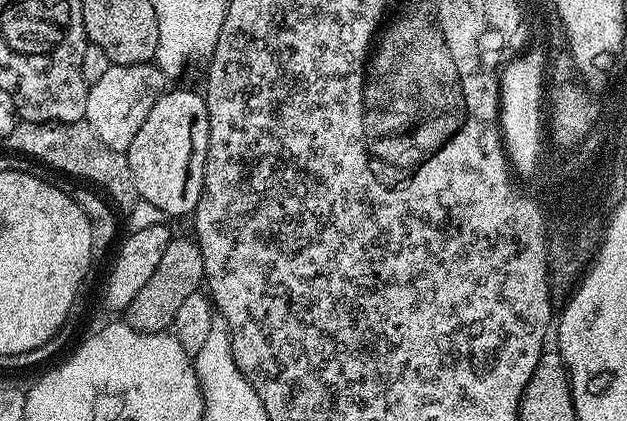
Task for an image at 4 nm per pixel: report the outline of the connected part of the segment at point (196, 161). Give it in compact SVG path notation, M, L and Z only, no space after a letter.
M169 88L161 93L127 151L131 176L135 176L135 188L139 188L141 201L155 204L166 216L192 215L205 183L208 139L207 104L198 91L196 94L193 90Z

